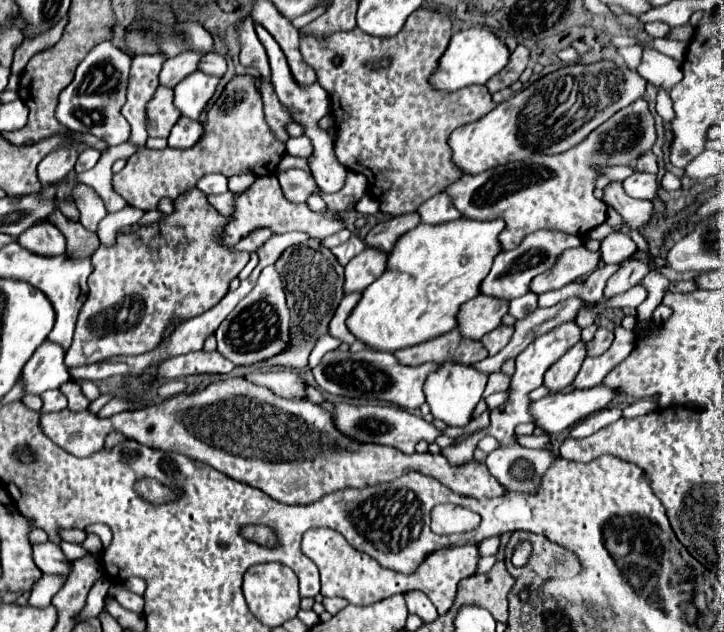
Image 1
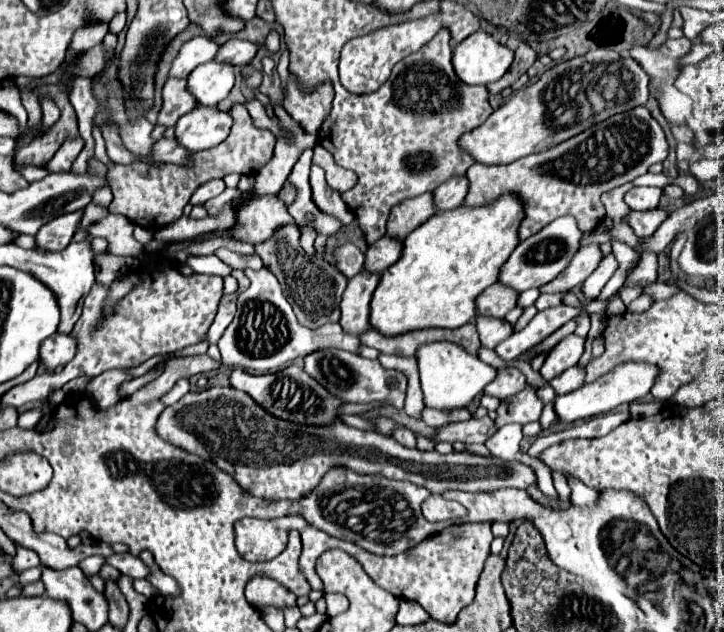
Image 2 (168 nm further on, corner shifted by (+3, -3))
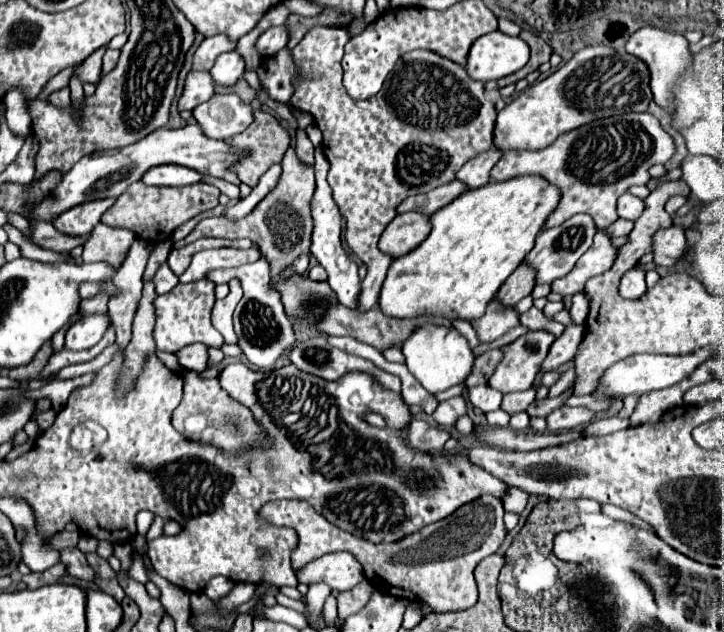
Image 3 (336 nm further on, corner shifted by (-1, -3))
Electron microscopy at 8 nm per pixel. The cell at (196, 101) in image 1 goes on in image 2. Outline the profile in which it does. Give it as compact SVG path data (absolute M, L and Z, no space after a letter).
M208 61L188 75L188 87L198 103L218 105L234 87L234 67L228 63Z

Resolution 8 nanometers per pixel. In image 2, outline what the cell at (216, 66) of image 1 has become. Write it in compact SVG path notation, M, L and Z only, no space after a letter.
M232 37L228 39L224 45L220 45L220 51L216 55L214 61L218 63L230 63L234 67L242 67L246 63L250 63L256 55L256 51L260 49L258 43L252 43L252 41L242 41L238 37Z

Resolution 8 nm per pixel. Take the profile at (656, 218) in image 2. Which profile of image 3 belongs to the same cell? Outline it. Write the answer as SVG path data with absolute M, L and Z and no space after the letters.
M672 223L666 229L658 229L652 235L652 253L654 253L654 263L664 267L670 267L678 259L682 259L686 253L684 227Z

